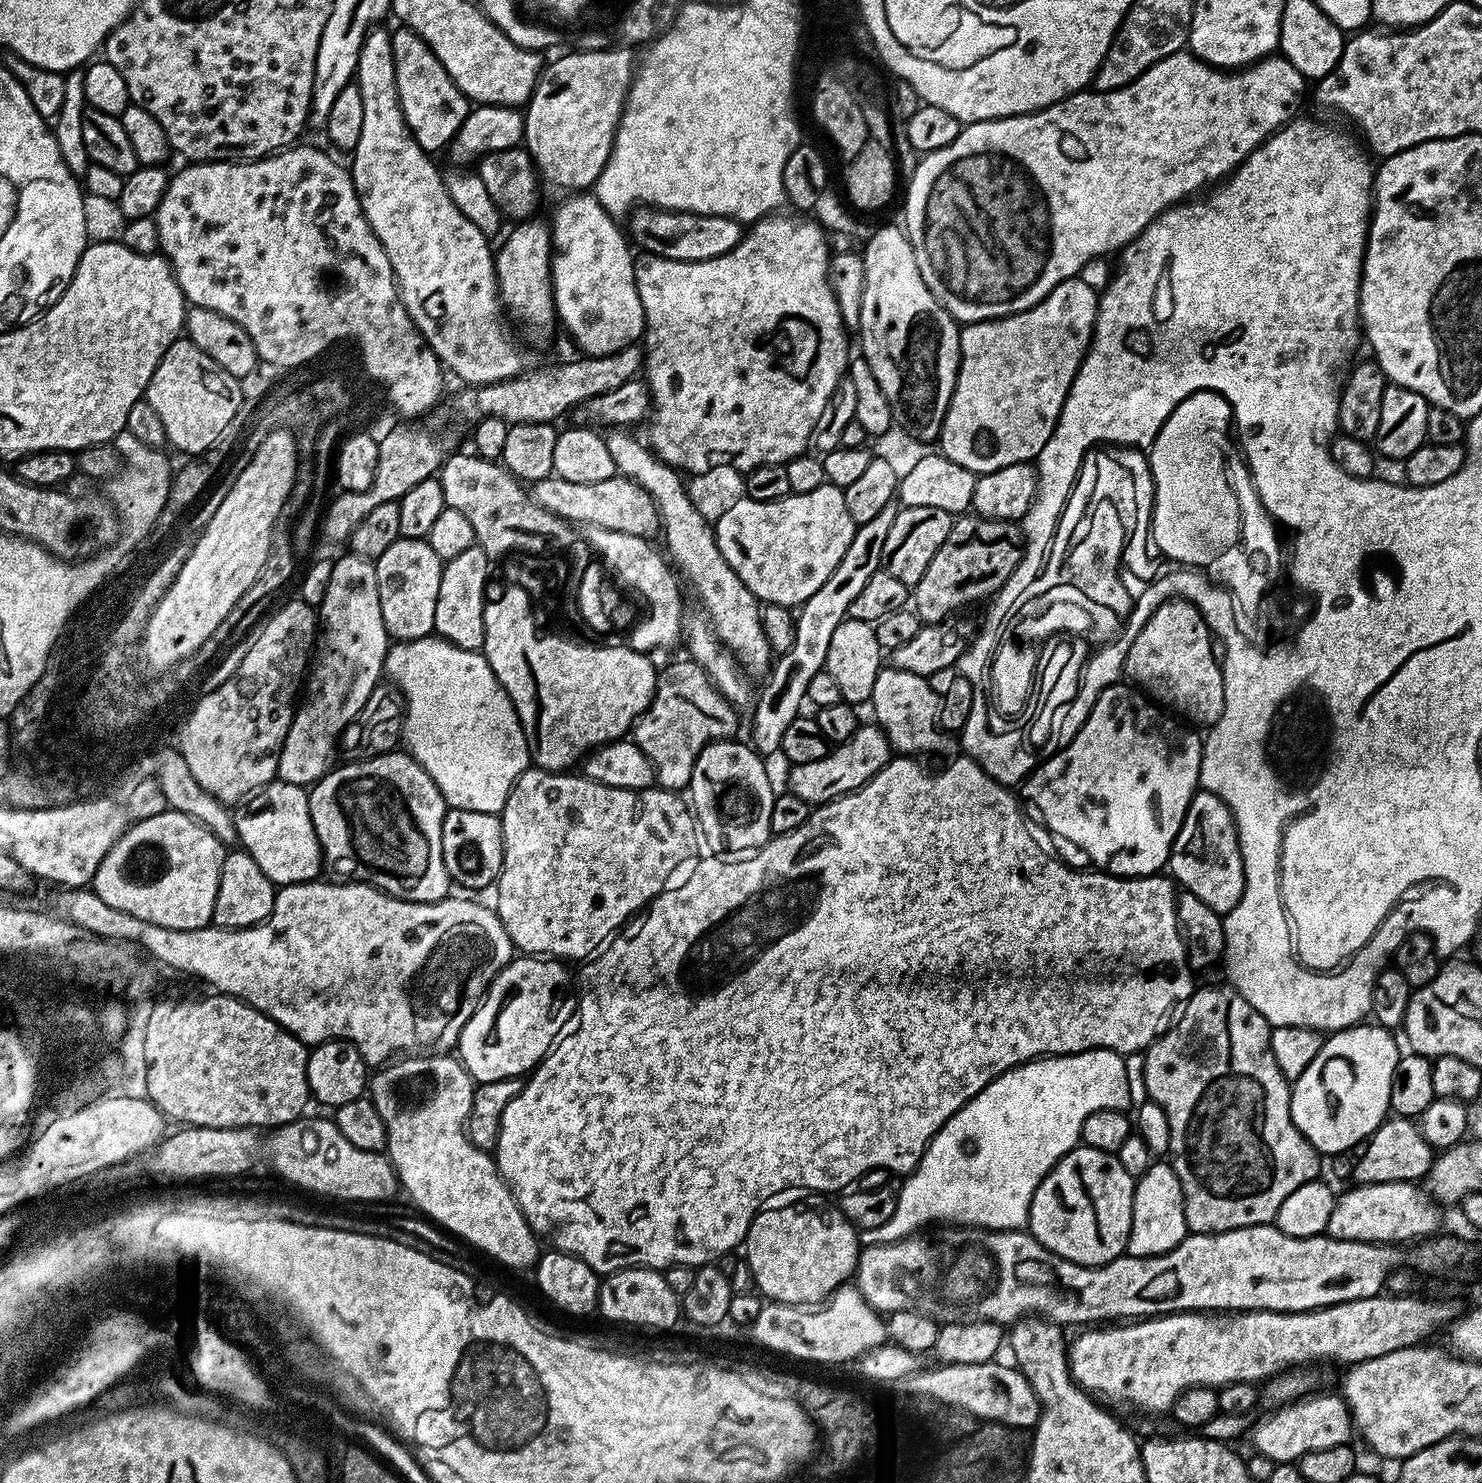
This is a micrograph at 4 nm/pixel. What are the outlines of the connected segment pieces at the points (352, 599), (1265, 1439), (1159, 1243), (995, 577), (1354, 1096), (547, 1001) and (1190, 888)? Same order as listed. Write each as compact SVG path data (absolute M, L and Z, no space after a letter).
M347 555L333 563L330 586L326 586L324 600L318 606L318 616L322 621L318 651L307 673L306 687L296 709L296 717L290 722L290 730L286 734L286 742L282 746L278 762L277 777L291 784L311 786L330 771L334 764L332 759L338 756L340 735L344 733L346 726L353 724L357 716L364 711L370 694L384 676L384 660L388 657L390 637L386 622L382 622L382 602L378 602L376 565L365 556Z
M1309 1394L1303 1400L1272 1410L1265 1420L1256 1424L1252 1432L1255 1455L1270 1458L1277 1464L1296 1464L1314 1450L1330 1450L1330 1446L1351 1445L1354 1440L1354 1425L1343 1395L1316 1396Z
M1154 1162L1136 1180L1134 1214L1130 1222L1130 1238L1126 1249L1130 1256L1161 1256L1190 1235L1184 1209L1184 1191L1178 1174L1168 1162Z
M964 514L953 519L950 534L946 542L938 546L938 554L930 558L926 574L914 586L914 611L924 624L942 624L949 619L951 612L972 604L975 600L984 600L1003 589L1004 583L1014 574L1018 562L1024 557L1024 530L1019 523L1010 520L991 520L975 514Z
M1361 1022L1353 1028L1333 1032L1325 1039L1318 1054L1314 1054L1314 1062L1310 1062L1310 1066L1306 1066L1306 1070L1302 1070L1302 1074L1291 1081L1290 1114L1294 1126L1298 1126L1310 1146L1314 1146L1325 1157L1351 1153L1355 1144L1365 1143L1389 1119L1394 1070L1402 1055L1402 1049L1392 1036L1395 1035L1389 1029L1375 1022Z
M520 954L496 975L484 995L484 1001L476 1007L470 1022L462 1026L458 1045L458 1059L477 1085L499 1080L515 1080L523 1077L523 1072L524 1075L531 1073L561 1039L562 1033L569 1027L568 1019L571 1016L573 1019L578 1008L578 1000L574 992L572 996L574 976L564 968L567 967L555 958Z
M1197 790L1178 830L1178 838L1174 838L1166 868L1183 891L1202 898L1210 910L1227 914L1238 906L1244 889L1244 863L1236 823L1222 798Z

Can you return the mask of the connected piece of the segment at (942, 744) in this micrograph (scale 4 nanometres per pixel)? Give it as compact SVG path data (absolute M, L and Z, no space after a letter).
M891 666L881 667L874 682L870 709L875 723L886 734L893 749L900 754L920 754L916 752L937 752L943 758L952 758L958 752L955 735L940 726L940 707L934 690L930 690L927 676L910 674L910 670L898 670Z

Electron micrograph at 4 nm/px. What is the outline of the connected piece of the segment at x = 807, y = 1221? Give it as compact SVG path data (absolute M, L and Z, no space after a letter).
M816 1194L804 1199L808 1200L800 1200L797 1204L784 1204L781 1208L765 1207L764 1211L754 1218L754 1222L750 1222L748 1237L742 1245L742 1256L753 1272L755 1291L765 1301L816 1306L855 1277L856 1263L862 1247L858 1229L840 1213L835 1203L827 1204L824 1201L827 1199Z

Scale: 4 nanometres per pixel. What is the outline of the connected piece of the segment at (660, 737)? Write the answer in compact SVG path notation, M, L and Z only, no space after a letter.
M691 658L683 659L659 669L654 698L647 710L637 718L630 732L631 739L635 740L642 754L646 754L646 758L650 758L654 766L656 784L669 790L688 788L690 778L694 774L694 762L707 744L713 744L716 740L727 740L737 735L737 709L733 708L728 699L714 687L712 679L708 677L706 670L702 670L702 666L695 664Z

